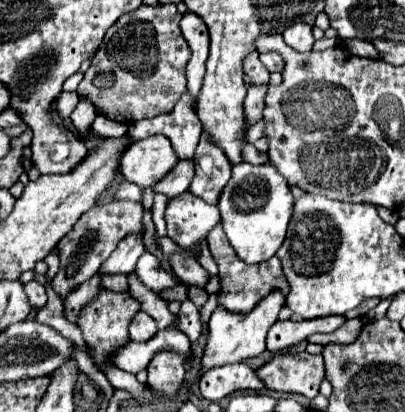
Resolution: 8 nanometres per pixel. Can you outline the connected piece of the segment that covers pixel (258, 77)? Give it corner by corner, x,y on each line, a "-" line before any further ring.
251,52
243,62
245,74
251,78
253,84
269,84
269,70
261,64
259,52

